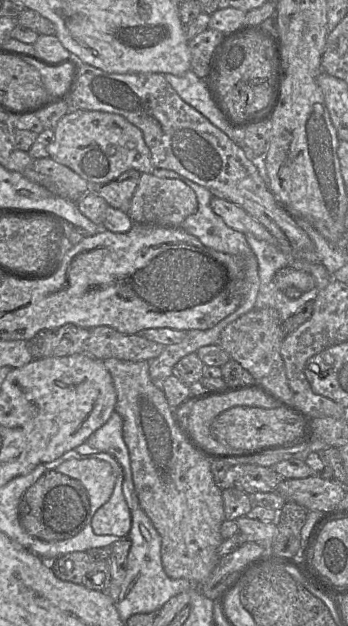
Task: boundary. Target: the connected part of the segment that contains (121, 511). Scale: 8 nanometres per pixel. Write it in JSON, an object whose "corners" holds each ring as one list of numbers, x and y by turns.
{"corners":[[70,450,58,458,58,466,72,458,80,460,96,458,104,460,111,465,116,476,114,491,110,499,93,515,91,525,97,535,114,535,118,538,128,537,132,525,132,517,123,495,124,472,119,462,106,452,82,455,76,450]]}

